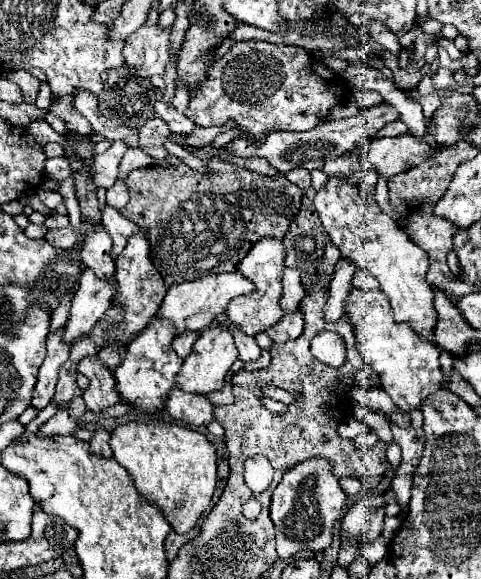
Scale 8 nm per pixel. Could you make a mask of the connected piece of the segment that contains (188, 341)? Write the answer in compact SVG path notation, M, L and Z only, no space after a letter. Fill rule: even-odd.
M180 335L180 339L174 339L172 341L172 349L178 353L178 357L188 357L190 351L192 351L192 345L194 341L198 339L198 335Z

